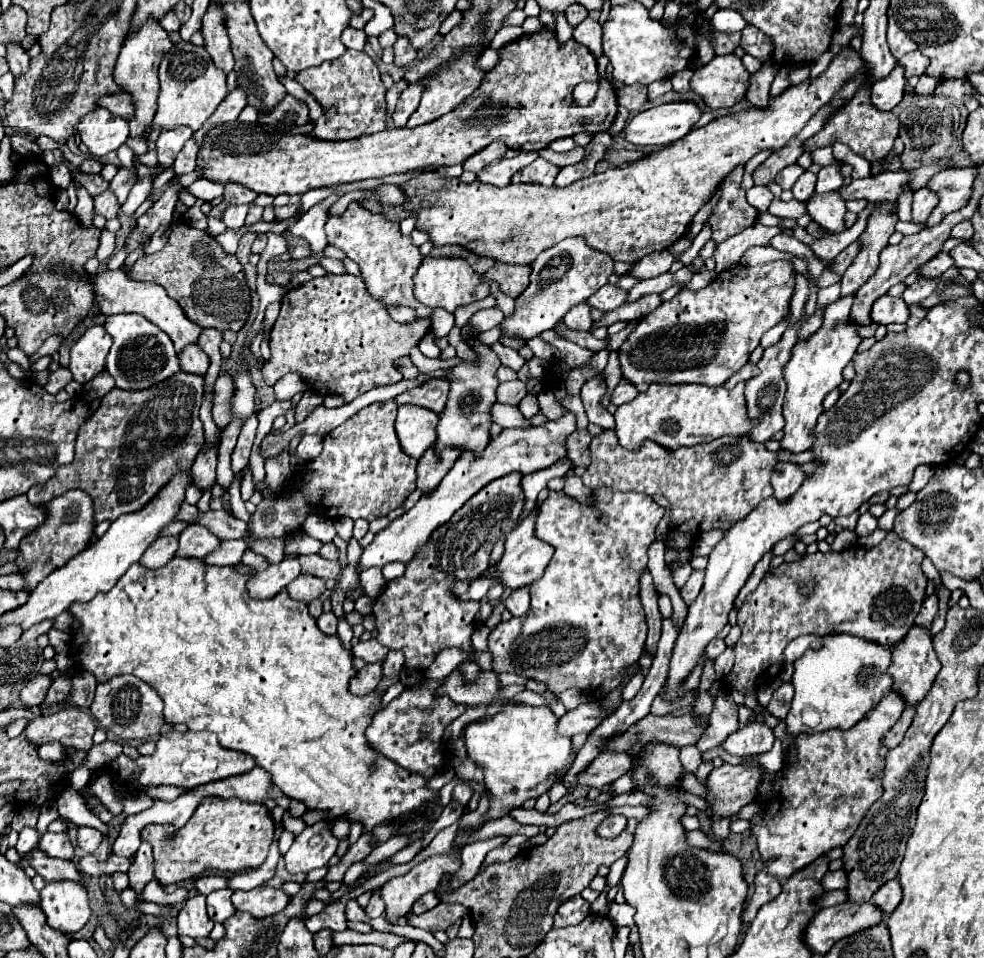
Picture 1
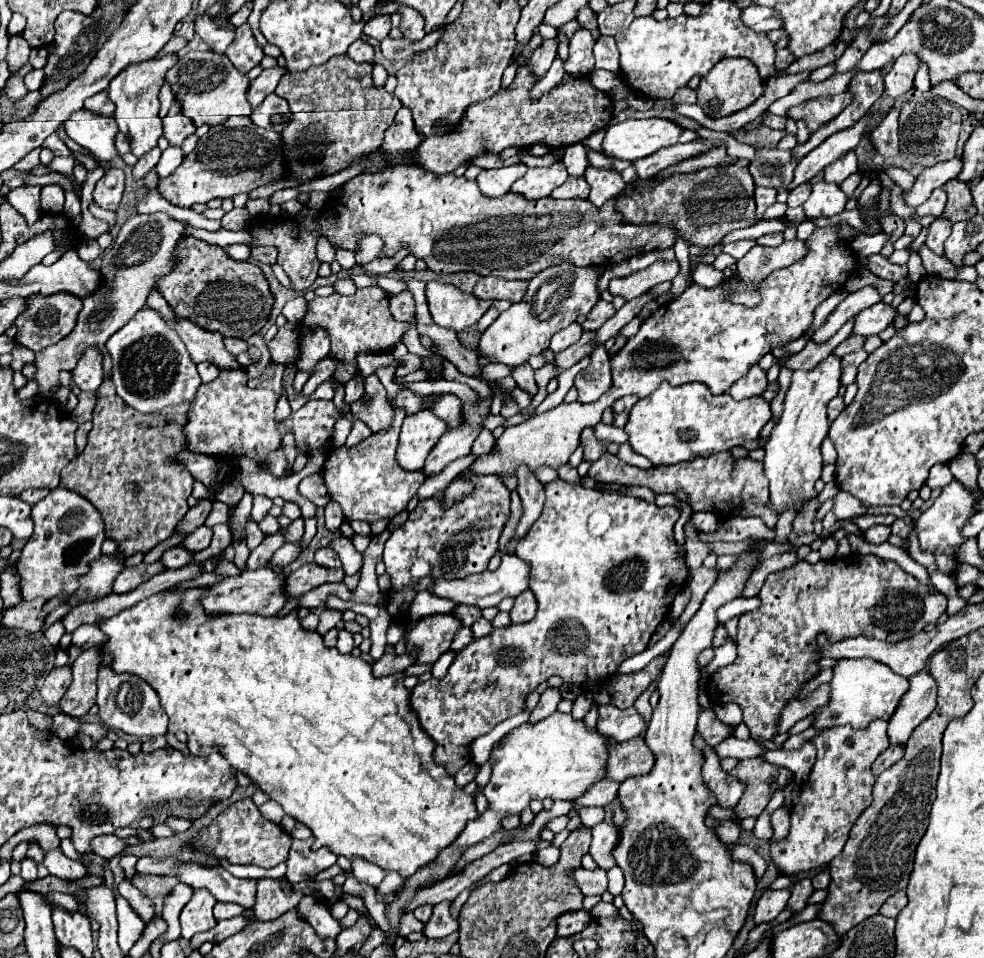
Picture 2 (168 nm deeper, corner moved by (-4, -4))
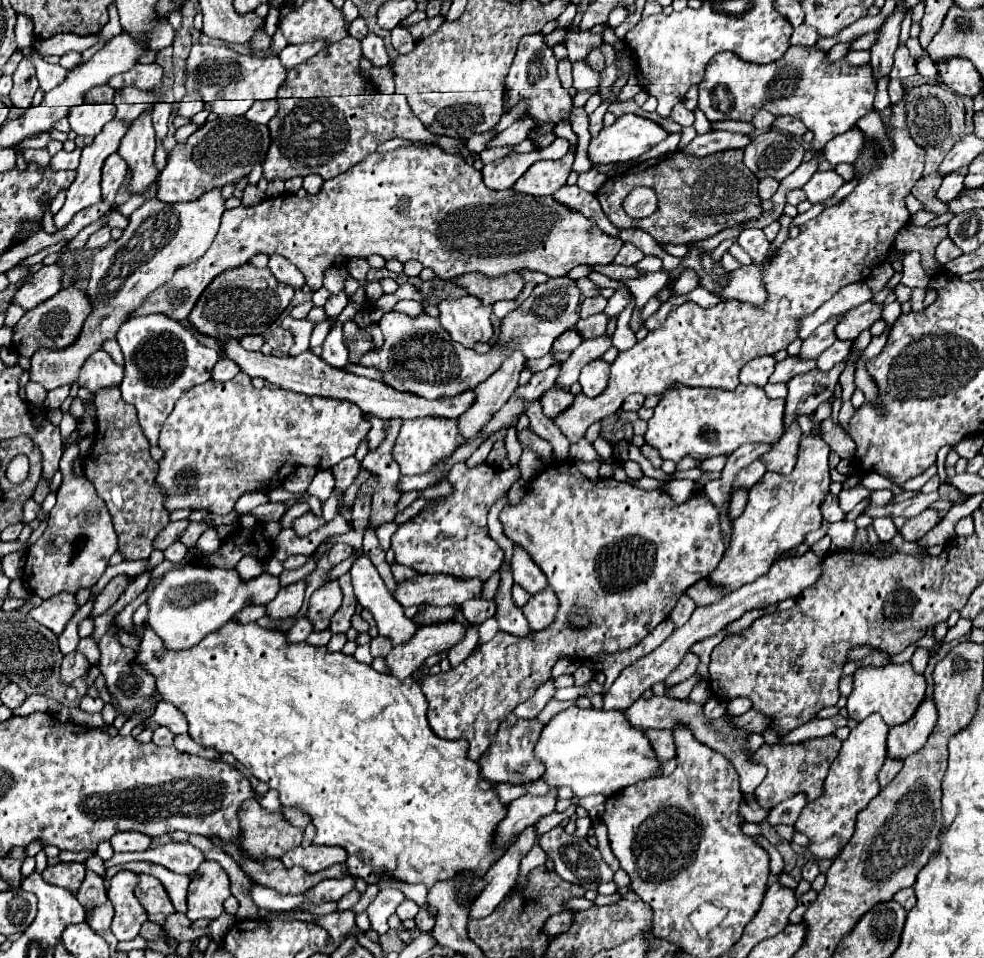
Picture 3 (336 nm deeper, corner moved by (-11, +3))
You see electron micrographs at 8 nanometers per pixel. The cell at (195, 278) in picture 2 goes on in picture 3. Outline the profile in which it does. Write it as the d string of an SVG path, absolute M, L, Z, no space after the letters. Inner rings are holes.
M252 263L220 273L208 289L202 293L200 301L194 305L188 321L204 335L224 339L224 337L244 337L244 335L262 335L288 307L294 297L294 289L280 285L268 267L258 269Z

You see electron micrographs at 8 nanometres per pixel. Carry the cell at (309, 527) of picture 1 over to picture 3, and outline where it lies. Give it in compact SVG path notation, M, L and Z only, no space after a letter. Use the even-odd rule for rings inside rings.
M362 553L360 557L354 559L354 565L352 565L352 569L350 569L350 575L352 575L352 585L354 585L356 599L358 599L358 603L360 603L364 609L368 609L368 611L374 615L376 627L378 627L380 635L392 639L394 645L400 645L400 643L408 641L408 639L416 633L418 627L414 625L412 619L408 619L408 617L404 615L402 605L388 593L388 589L386 589L382 577L378 575L376 567L372 565L372 561L370 561L370 557L368 557L366 553Z

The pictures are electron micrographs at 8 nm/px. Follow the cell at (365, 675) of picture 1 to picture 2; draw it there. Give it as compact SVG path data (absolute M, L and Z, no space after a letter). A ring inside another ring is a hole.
M417 650L405 652L405 654L395 654L395 652L385 652L375 664L373 664L373 676L389 676L397 672L405 672L411 664L417 660Z

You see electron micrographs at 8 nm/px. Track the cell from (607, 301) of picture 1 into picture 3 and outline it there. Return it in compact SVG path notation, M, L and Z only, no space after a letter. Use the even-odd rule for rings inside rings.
M596 313L596 315L590 315L588 319L580 319L576 323L576 329L584 335L584 339L590 339L590 337L604 335L606 333L606 325L608 325L606 313Z

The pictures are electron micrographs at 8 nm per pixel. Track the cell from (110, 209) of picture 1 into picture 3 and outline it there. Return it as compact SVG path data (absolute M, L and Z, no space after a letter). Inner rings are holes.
M112 153L112 157L108 157L102 167L102 197L104 197L104 201L114 205L114 197L116 197L120 185L124 183L126 175L128 175L126 161L118 153Z

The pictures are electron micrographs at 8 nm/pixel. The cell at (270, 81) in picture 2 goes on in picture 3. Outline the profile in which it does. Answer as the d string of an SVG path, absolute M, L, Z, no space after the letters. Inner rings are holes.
M312 41L312 43L304 43L304 45L288 45L278 57L280 63L284 65L286 71L290 71L292 67L304 63L306 59L310 59L312 55L316 55L320 49L324 47L322 41Z

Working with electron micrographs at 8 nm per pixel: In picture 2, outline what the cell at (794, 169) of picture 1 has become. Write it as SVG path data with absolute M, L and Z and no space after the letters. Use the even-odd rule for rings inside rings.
M757 148L755 160L749 162L749 172L755 186L773 186L779 190L777 202L787 202L787 184L793 178L795 158L791 150Z

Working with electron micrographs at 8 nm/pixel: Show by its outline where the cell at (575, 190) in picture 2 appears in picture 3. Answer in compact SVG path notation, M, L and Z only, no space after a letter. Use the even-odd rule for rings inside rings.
M564 185L556 191L556 195L552 195L556 201L584 213L584 217L592 219L594 223L598 223L598 227L612 235L612 237L618 237L618 229L608 221L608 217L604 217L604 211L600 209L600 203L596 201L594 193L588 193L584 189L580 189L578 185Z

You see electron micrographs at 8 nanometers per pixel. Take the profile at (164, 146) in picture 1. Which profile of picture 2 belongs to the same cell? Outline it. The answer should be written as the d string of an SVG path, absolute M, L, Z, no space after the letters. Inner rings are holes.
M175 100L175 104L169 108L167 116L163 118L163 134L165 134L165 138L169 140L169 144L181 146L183 140L193 132L195 132L193 120L183 116L181 104Z

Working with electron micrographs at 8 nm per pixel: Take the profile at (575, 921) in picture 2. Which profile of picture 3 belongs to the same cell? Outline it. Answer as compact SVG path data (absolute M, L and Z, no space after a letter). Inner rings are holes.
M562 911L562 913L556 913L552 915L546 925L544 925L544 931L550 935L550 937L556 937L560 933L566 933L572 925L572 917L574 917L574 911Z

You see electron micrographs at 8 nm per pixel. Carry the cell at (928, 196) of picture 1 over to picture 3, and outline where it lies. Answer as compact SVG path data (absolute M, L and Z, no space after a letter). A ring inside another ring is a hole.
M966 167L948 173L948 175L944 177L944 181L942 181L936 197L938 197L940 201L944 201L944 203L948 203L948 201L952 201L954 197L958 197L958 193L964 189L964 175L966 175Z

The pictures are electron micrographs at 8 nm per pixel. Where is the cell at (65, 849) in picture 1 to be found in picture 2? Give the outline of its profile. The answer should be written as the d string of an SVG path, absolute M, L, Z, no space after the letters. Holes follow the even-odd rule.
M61 848L47 852L45 860L43 860L43 866L49 870L51 876L61 878L61 880L79 880L79 878L83 878L87 874L87 868L81 862L69 860L61 852Z

